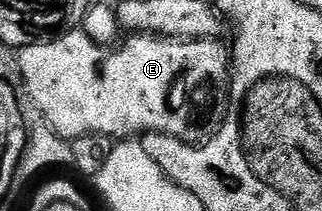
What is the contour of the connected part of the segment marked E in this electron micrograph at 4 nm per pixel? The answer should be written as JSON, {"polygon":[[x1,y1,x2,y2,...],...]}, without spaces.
{"polygon":[[70,31,52,41,24,46,17,53,17,62,23,71,24,92,37,108,34,110,66,139,89,133,114,139,165,133,180,141,200,142,195,93,199,87,226,80,231,69,230,50,217,39,183,41,152,35,129,35,124,39,125,46,117,49,96,45,87,34]]}

